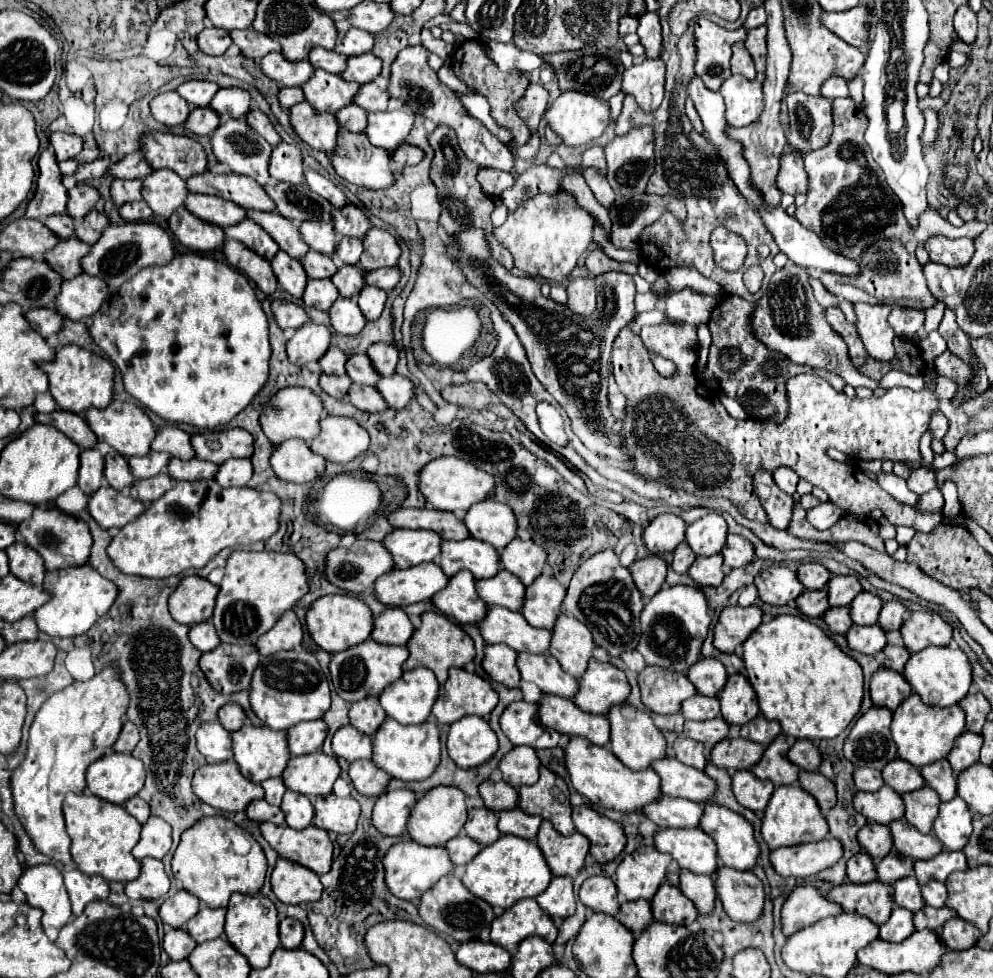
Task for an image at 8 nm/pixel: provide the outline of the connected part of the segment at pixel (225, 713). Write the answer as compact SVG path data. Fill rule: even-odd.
M228 702L218 710L218 720L228 732L236 732L246 724L248 718L246 718L246 712L238 704Z

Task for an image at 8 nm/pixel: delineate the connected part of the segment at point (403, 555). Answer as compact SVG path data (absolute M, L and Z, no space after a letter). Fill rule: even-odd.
M394 528L384 538L384 546L392 552L396 568L412 568L414 564L432 562L440 556L442 538L432 530L410 530L410 528Z

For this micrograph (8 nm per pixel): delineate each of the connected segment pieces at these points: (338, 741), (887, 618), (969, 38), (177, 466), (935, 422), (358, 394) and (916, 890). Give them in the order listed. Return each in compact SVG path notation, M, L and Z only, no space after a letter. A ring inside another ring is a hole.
M346 724L336 730L332 738L332 750L336 756L346 758L348 762L354 762L358 758L370 758L372 756L372 738L358 732L352 724Z
M890 600L882 606L882 612L880 612L880 618L878 618L878 624L886 630L886 632L892 632L892 630L898 630L904 622L904 614L906 614L906 606L900 602L900 600Z
M960 6L954 14L954 28L964 42L974 42L976 38L976 12L970 10L970 6Z
M172 458L168 464L168 474L174 480L212 480L218 472L218 466L212 462L204 462L200 458L180 460Z
M942 412L932 414L932 432L934 438L944 438L948 434L948 418L942 416Z
M352 384L350 390L348 390L348 396L350 396L350 404L356 406L358 410L364 410L364 412L384 412L384 410L388 410L386 400L380 396L380 392L376 392L374 386Z
M908 876L904 880L898 880L894 884L894 902L902 908L908 908L910 912L920 912L924 908L924 898L920 894L920 884L914 876Z

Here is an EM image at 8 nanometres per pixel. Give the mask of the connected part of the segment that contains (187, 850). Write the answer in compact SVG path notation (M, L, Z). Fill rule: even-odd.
M206 816L198 824L190 826L182 834L180 844L172 858L174 878L182 882L184 890L198 896L210 908L226 906L232 892L256 894L264 884L266 868L268 868L266 856L264 856L260 844L250 836L250 832L242 830L240 826L236 826L232 820L226 820L224 816ZM228 828L234 828L234 830L242 832L248 840L252 840L252 848L246 856L236 856L236 852L232 850L232 842L226 834Z

